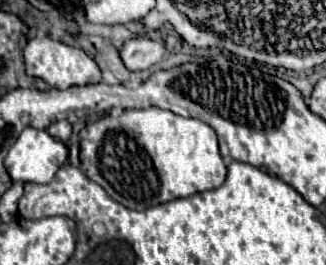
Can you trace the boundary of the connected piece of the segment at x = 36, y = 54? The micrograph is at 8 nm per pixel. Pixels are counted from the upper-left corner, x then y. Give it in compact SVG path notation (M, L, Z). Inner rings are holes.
M36 36L28 40L24 48L24 62L26 74L34 78L42 78L52 88L70 88L70 86L84 86L84 84L98 84L102 82L102 72L98 64L80 48L70 48L50 36Z

